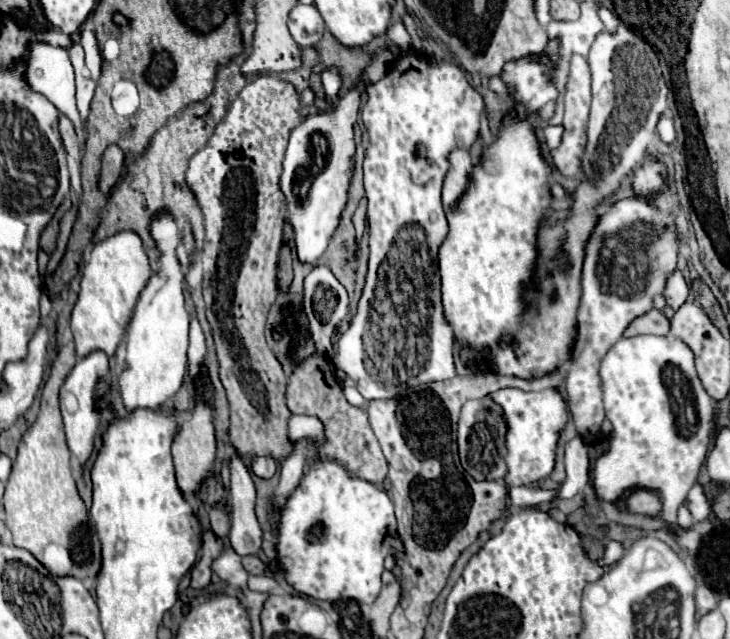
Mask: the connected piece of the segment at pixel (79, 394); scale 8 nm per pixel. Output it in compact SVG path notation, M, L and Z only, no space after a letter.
M95 350L95 352L87 354L87 358L77 360L77 364L67 374L67 378L61 386L61 414L63 414L63 422L65 422L67 446L79 464L83 464L89 458L89 454L93 450L93 436L101 428L101 414L95 412L93 390L95 390L95 382L105 376L109 376L109 358L101 350Z

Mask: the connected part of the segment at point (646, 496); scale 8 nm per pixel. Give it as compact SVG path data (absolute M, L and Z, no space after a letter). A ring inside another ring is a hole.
M633 490L627 498L627 508L629 512L637 512L637 514L659 514L661 512L661 500L655 492L651 490Z

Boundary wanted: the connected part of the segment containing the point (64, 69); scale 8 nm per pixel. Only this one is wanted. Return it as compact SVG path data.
M31 42L31 46L27 46L27 58L19 58L19 62L11 62L11 66L19 66L19 64L23 66L23 82L27 82L31 90L43 94L61 114L65 114L71 122L74 122L79 140L84 146L87 133L79 120L79 112L75 106L75 74L67 50L63 50L61 46L51 46L47 42Z

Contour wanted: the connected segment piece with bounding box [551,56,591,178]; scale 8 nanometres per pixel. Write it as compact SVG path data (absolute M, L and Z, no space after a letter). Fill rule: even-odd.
M573 56L571 58L571 74L567 82L567 92L564 97L564 117L563 117L563 139L561 146L557 150L551 150L551 158L557 166L557 170L563 176L579 176L579 166L581 166L581 156L583 156L583 146L587 144L587 123L589 118L589 104L591 104L591 72L589 64L583 56Z

